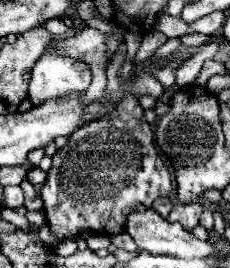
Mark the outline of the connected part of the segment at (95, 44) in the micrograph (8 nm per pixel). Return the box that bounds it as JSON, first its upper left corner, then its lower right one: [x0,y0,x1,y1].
[57,28,107,106]

